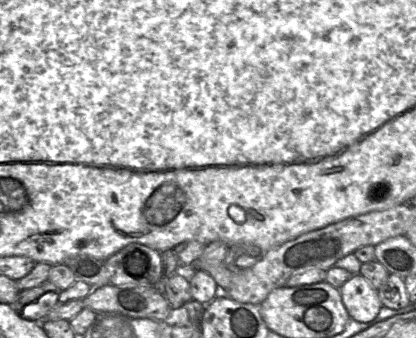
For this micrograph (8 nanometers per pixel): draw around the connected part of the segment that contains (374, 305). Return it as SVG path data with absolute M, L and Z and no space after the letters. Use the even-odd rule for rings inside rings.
M354 274L339 288L349 317L357 322L372 321L382 307L377 290L360 274Z

